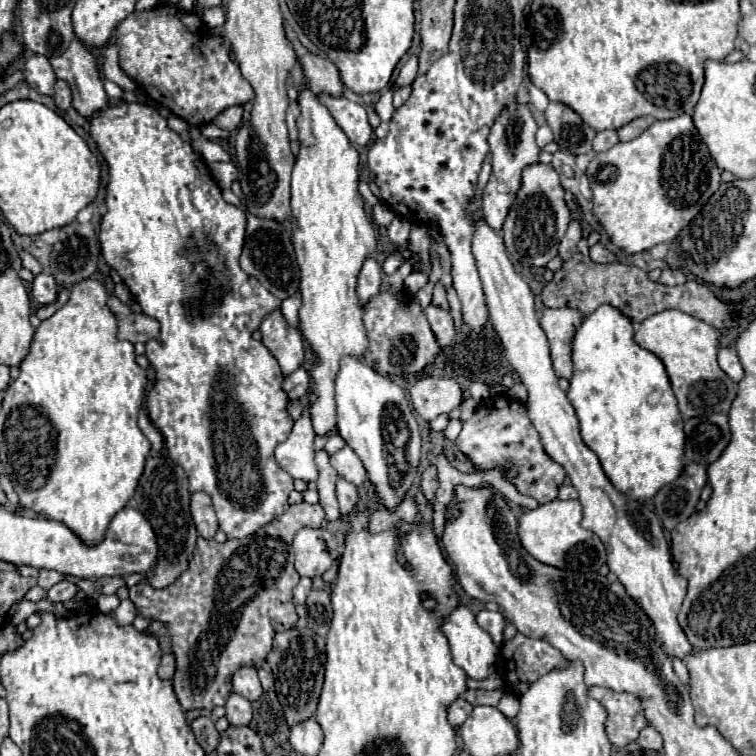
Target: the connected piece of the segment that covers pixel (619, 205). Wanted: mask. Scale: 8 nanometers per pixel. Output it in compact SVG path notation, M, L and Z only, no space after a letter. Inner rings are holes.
M689 114L657 120L635 140L617 142L611 150L595 154L587 176L593 190L593 214L611 242L627 254L671 242L699 214L721 182L721 170Z

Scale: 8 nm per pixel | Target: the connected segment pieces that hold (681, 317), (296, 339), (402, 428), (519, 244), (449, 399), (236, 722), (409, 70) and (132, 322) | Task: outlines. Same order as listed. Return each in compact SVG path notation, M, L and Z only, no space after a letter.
M663 310L637 326L635 342L663 360L683 420L711 412L729 412L737 394L737 384L717 364L719 338L715 328L689 314L683 314L681 310Z
M281 310L267 314L259 326L259 332L263 336L263 344L277 358L283 376L289 376L305 362L303 336L297 328L291 328L287 324Z
M345 356L341 358L339 374L335 378L335 400L337 400L339 436L347 442L347 446L351 446L357 452L357 456L365 464L367 478L373 482L375 492L379 494L385 508L395 508L411 488L419 472L419 456L421 456L421 434L405 392L393 380L381 376L371 366L367 366L363 360L355 356Z
M533 164L523 170L523 184L517 192L517 200L503 224L503 242L513 260L529 266L547 266L557 256L557 246L569 224L569 208L563 200L563 188L553 166Z
M427 376L427 378L421 378L411 388L411 402L413 402L413 408L417 410L417 414L423 420L435 420L439 414L449 414L453 408L461 406L461 402L463 402L463 390L461 390L461 386L453 378Z
M231 694L227 704L225 704L225 710L227 710L227 720L231 726L249 726L251 718L253 718L253 708L251 708L251 702L239 694Z
M413 54L413 56L405 62L405 66L399 70L399 76L397 76L397 80L395 80L395 86L397 86L397 88L407 86L407 84L411 84L411 82L415 80L415 76L417 76L417 62L419 62L419 54Z
M115 296L109 298L109 308L119 322L119 340L129 340L131 344L137 344L137 342L145 344L151 338L159 336L159 322L155 322L155 318L147 318L145 314L133 312Z

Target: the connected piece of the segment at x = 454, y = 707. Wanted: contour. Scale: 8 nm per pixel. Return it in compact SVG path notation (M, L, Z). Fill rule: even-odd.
M457 698L451 706L449 706L449 722L451 722L451 726L455 726L455 728L459 728L465 720L467 720L467 716L471 714L471 710L473 710L473 706L467 702L467 700L463 700L463 698Z

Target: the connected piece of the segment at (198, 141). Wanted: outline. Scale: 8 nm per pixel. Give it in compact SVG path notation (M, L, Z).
M191 128L191 138L193 138L193 142L191 142L193 150L195 150L207 164L231 160L231 156L221 148L221 144L203 138L203 134L201 134L199 128Z

